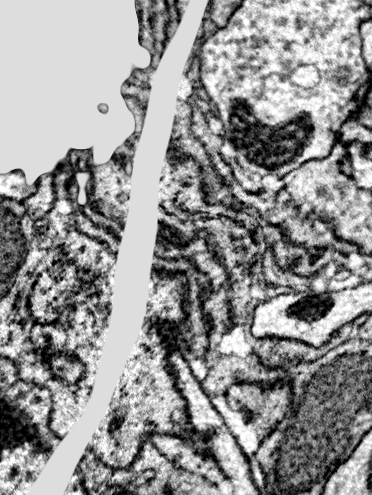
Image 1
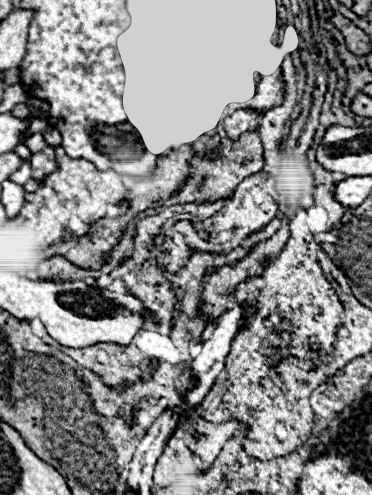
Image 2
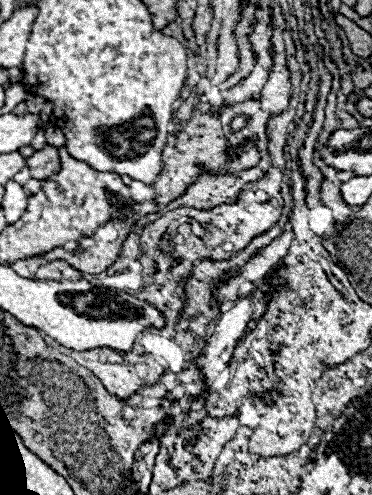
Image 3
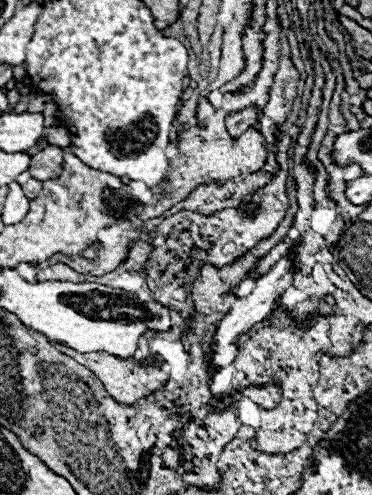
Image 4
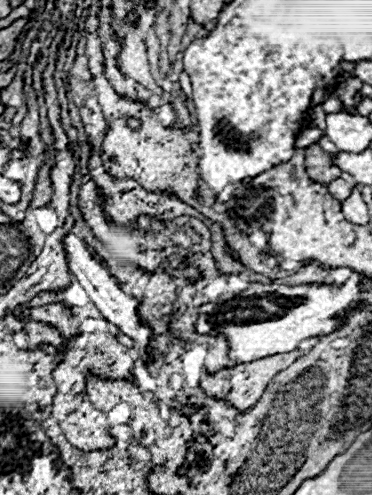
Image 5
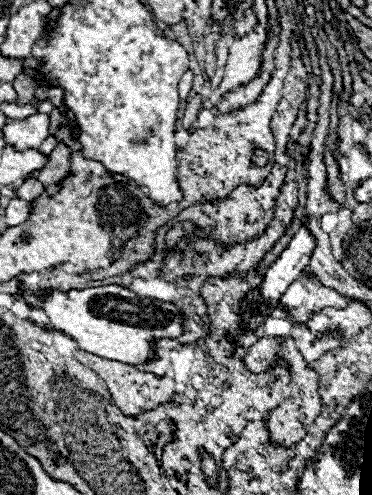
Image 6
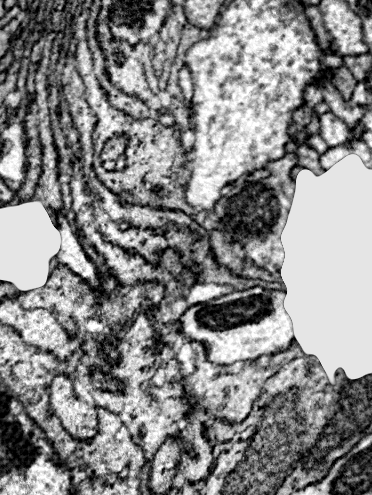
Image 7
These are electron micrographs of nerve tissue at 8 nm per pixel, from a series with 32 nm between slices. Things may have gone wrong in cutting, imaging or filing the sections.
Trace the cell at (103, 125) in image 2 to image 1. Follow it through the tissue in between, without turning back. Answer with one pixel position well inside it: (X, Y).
(275, 119)

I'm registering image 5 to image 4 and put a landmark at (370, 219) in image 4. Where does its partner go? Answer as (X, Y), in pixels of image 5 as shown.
(1, 219)

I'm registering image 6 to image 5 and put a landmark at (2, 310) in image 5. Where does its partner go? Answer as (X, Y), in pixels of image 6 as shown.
(369, 310)

